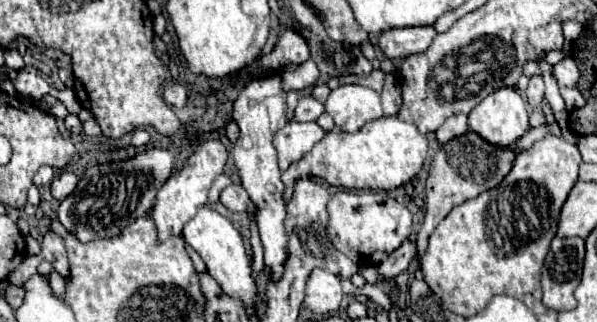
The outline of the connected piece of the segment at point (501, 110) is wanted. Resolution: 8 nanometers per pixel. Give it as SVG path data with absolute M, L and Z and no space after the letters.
M503 87L485 97L471 113L469 113L469 129L475 131L481 139L497 147L511 147L515 145L527 131L529 131L529 113L527 103L521 93L513 87Z

